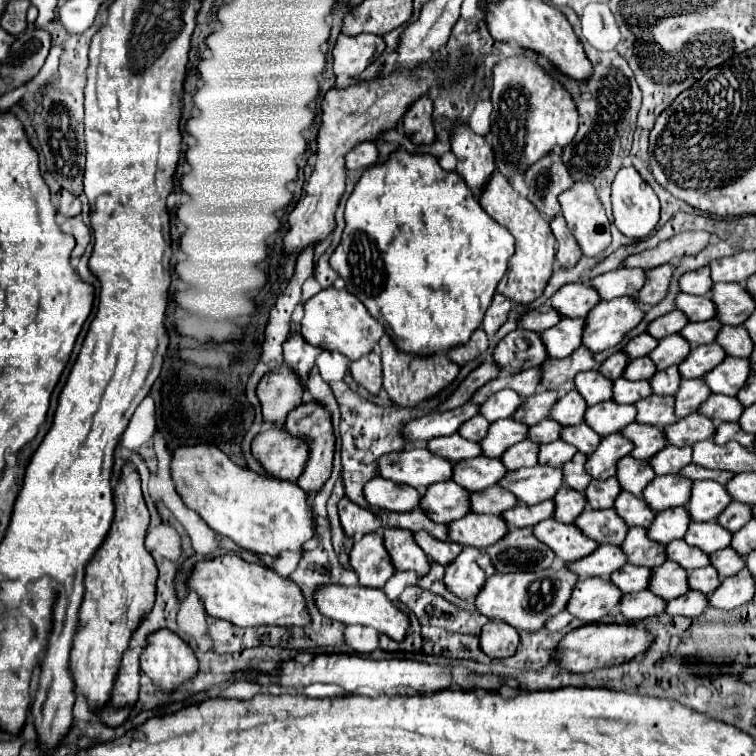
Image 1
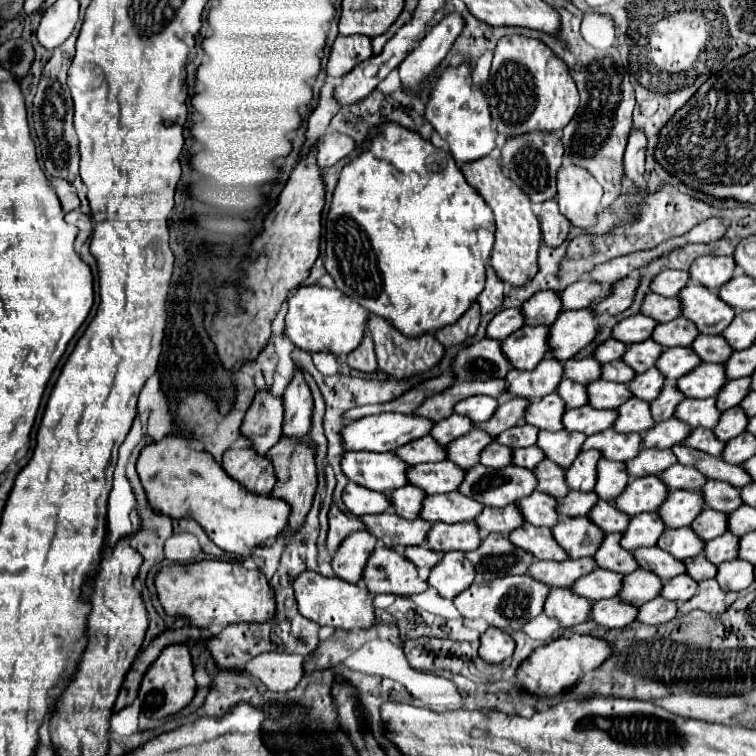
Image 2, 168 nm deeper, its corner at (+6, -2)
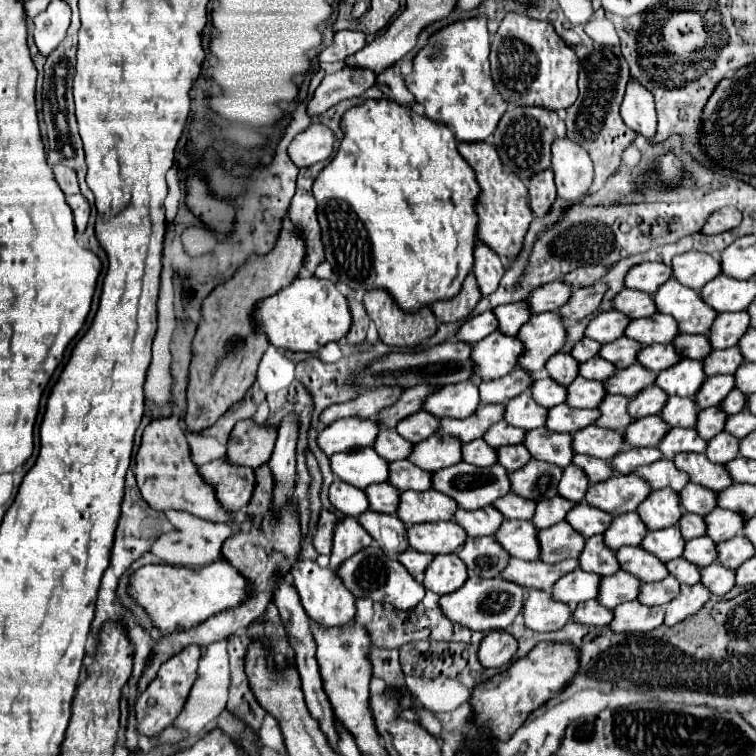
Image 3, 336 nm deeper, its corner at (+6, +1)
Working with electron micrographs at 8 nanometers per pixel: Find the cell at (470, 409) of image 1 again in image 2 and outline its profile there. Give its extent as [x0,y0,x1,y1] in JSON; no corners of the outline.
[341,414,433,452]

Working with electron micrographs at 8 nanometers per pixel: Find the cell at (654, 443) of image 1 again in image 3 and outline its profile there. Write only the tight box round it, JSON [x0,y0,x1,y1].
[573,425,625,461]

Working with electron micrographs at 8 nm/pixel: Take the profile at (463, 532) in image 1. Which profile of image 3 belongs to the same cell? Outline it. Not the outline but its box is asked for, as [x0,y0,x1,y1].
[407,521,467,555]

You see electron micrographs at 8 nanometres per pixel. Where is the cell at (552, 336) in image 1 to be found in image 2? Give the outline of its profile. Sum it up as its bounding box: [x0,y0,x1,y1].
[501,326,549,370]

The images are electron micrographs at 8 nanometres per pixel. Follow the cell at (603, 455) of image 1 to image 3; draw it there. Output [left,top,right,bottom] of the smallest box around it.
[559,463,589,503]

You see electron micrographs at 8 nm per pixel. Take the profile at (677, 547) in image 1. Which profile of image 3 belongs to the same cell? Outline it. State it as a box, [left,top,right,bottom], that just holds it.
[617,547,669,583]

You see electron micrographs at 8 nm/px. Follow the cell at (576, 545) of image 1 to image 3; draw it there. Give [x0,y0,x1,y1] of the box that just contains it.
[495,521,541,561]

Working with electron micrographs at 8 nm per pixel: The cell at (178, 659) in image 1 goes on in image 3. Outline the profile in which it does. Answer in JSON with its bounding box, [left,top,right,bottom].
[135,647,201,737]

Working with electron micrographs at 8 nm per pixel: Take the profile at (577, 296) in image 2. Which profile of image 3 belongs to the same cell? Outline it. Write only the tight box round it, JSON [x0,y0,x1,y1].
[527,281,573,313]

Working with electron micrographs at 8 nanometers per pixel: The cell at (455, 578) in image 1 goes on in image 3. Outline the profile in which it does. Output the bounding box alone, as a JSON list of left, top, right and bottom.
[423,553,467,595]

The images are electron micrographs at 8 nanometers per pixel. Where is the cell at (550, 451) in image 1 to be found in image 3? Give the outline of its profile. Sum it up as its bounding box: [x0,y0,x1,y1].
[497,445,531,471]

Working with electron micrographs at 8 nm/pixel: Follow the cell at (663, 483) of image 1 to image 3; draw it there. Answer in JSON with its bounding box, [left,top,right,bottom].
[585,473,649,515]

